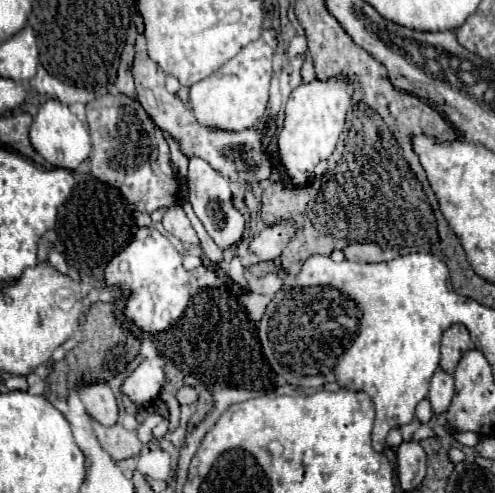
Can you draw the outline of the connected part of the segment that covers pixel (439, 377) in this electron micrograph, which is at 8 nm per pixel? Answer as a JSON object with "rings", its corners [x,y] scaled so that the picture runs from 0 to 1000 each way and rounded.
{"rings":[[[885,748],[869,773],[869,797],[865,797],[873,834],[881,842],[901,838],[913,805],[917,805],[917,765],[909,757],[897,757],[893,748]]]}

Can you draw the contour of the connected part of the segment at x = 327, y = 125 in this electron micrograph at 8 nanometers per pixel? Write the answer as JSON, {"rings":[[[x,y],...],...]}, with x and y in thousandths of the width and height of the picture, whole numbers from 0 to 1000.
{"rings":[[[679,152],[659,164],[634,160],[626,168],[610,168],[586,189],[574,258],[562,270],[562,306],[566,327],[594,375],[618,375],[630,363],[638,331],[671,314],[679,286],[695,262],[695,241],[715,181],[719,172],[711,156]]]}

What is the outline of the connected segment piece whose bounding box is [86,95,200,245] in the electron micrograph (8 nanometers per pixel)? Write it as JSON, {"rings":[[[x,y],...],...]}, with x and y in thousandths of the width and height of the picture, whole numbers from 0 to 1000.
{"rings":[[[210,193],[174,213],[174,245],[182,258],[182,274],[186,274],[186,294],[190,294],[186,314],[182,314],[182,351],[202,367],[210,367],[226,379],[238,379],[246,387],[246,396],[267,416],[275,416],[275,424],[287,432],[307,432],[307,428],[331,420],[335,424],[335,436],[327,444],[331,465],[339,473],[347,473],[356,485],[364,485],[368,493],[400,497],[404,493],[400,477],[388,465],[380,440],[372,436],[372,428],[364,420],[364,400],[360,400],[364,371],[360,371],[352,339],[347,339],[339,290],[331,282],[327,262],[299,237],[299,229],[287,221],[287,213],[275,201],[263,201],[255,193]]]}

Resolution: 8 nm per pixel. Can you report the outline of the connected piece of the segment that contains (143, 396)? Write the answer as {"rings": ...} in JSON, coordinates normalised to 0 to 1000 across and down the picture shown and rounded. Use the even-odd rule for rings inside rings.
{"rings":[[[327,720],[311,728],[291,728],[242,785],[275,822],[295,822],[311,813],[331,781],[331,744],[335,728]]]}

